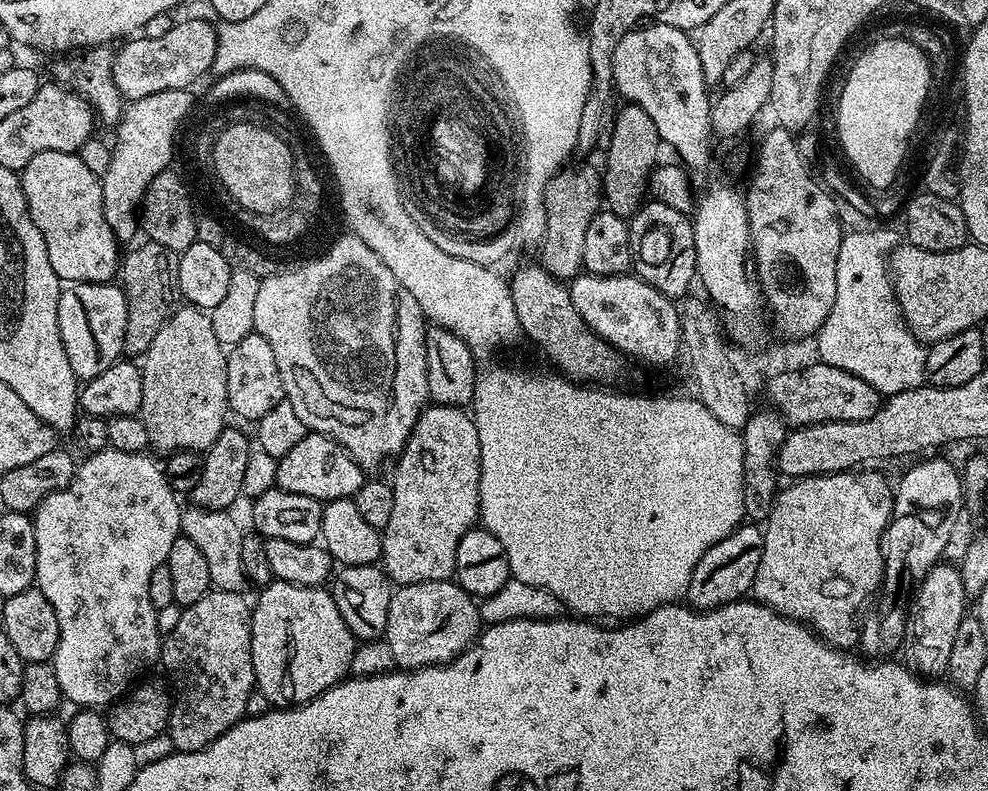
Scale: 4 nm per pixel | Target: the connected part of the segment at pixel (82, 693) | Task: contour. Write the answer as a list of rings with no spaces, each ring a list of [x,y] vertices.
[[[104,448],[101,452],[94,452],[83,457],[76,469],[76,477],[62,490],[50,494],[34,510],[36,525],[36,582],[42,594],[46,594],[46,602],[54,606],[54,614],[58,618],[58,646],[50,661],[57,675],[58,685],[65,701],[76,704],[80,708],[103,709],[111,706],[129,691],[141,679],[140,671],[154,665],[160,659],[162,647],[162,633],[158,630],[158,618],[154,602],[150,602],[150,578],[158,566],[167,564],[170,546],[174,546],[174,538],[182,535],[180,530],[180,514],[182,504],[179,504],[177,493],[173,492],[163,467],[148,457],[144,452],[127,452],[117,448]]]

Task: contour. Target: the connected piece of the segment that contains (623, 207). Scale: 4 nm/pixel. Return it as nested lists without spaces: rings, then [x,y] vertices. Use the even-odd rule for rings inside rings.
[[[631,102],[623,106],[624,109],[620,108],[615,113],[615,120],[606,136],[608,153],[604,156],[602,167],[602,200],[607,211],[628,218],[639,210],[649,195],[652,170],[661,159],[662,141],[650,114],[646,114],[642,106]]]

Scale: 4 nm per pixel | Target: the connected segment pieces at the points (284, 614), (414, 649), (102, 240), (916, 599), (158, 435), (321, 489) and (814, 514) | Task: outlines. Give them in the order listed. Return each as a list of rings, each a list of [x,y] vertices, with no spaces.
[[[273,579],[259,589],[260,597],[252,609],[252,665],[256,679],[255,691],[265,695],[273,709],[294,708],[318,698],[335,684],[339,684],[352,671],[352,659],[356,653],[357,639],[346,626],[342,614],[327,587],[291,584]]]
[[[451,579],[431,580],[417,584],[402,584],[393,591],[390,598],[390,614],[386,614],[386,630],[382,638],[394,653],[396,668],[411,670],[429,668],[432,664],[450,663],[453,658],[461,656],[471,646],[481,631],[482,621],[477,601]]]
[[[50,150],[34,154],[19,178],[30,218],[44,235],[54,274],[73,284],[109,283],[117,275],[122,252],[116,249],[116,233],[104,213],[101,177],[90,174],[77,153]]]
[[[947,562],[931,568],[926,578],[920,581],[911,597],[904,621],[903,663],[921,678],[940,678],[948,671],[950,650],[954,647],[954,637],[958,626],[962,626],[966,615],[964,602],[969,601],[964,591],[964,574]]]
[[[180,306],[154,334],[154,342],[142,357],[142,406],[138,413],[140,421],[146,426],[149,445],[163,454],[173,452],[207,452],[210,446],[224,433],[226,421],[230,416],[228,395],[226,394],[226,366],[228,358],[225,345],[218,342],[214,334],[211,315],[203,308]]]
[[[309,432],[276,462],[276,487],[290,494],[306,494],[321,502],[355,497],[366,479],[365,469],[338,442],[320,432]]]
[[[874,468],[827,472],[824,476],[806,476],[789,484],[792,484],[789,488],[781,487],[777,491],[774,506],[764,522],[762,558],[751,595],[778,614],[807,624],[835,649],[855,649],[860,642],[864,603],[877,595],[884,578],[884,551],[880,544],[892,519],[893,485],[888,485],[887,478]]]

